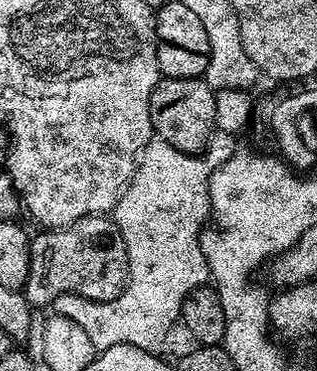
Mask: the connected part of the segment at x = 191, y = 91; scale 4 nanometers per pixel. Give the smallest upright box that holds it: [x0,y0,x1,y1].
[150,78,217,155]

